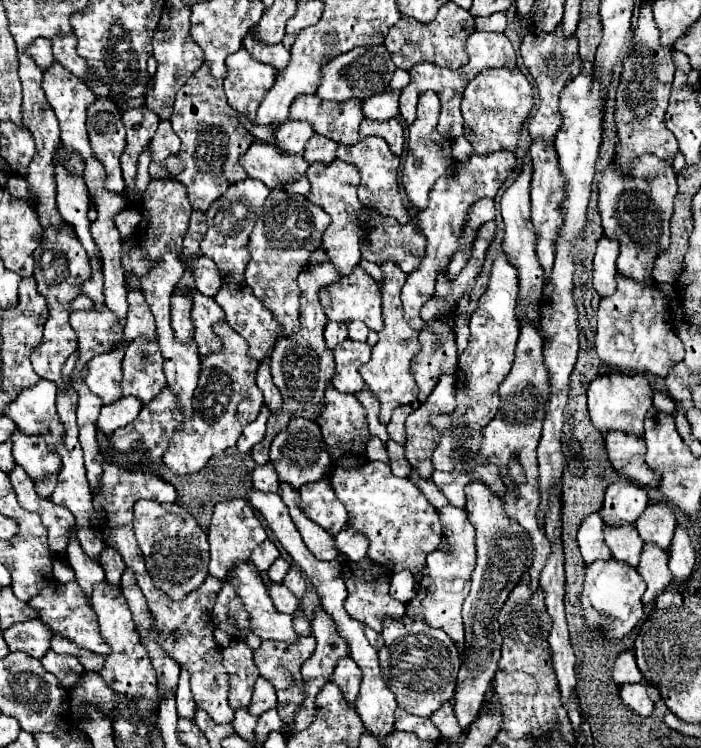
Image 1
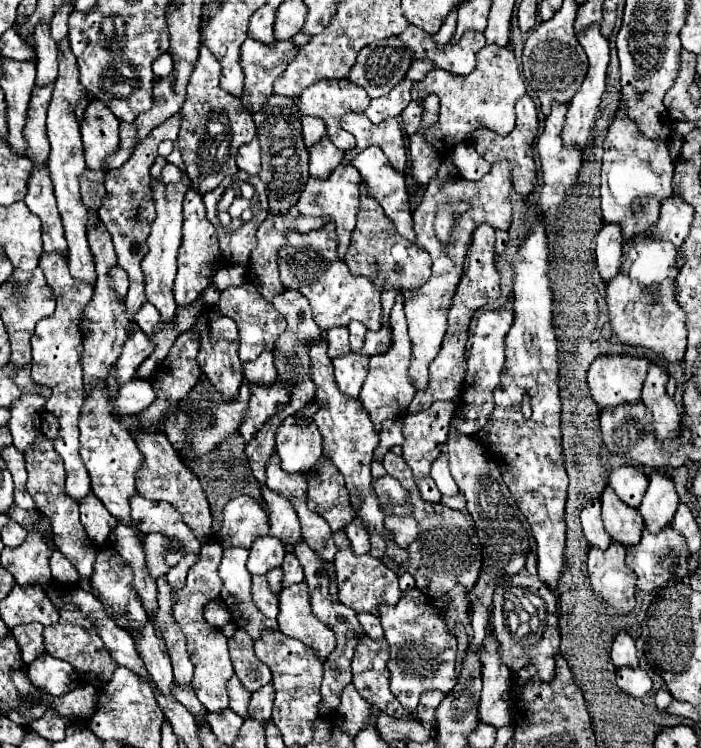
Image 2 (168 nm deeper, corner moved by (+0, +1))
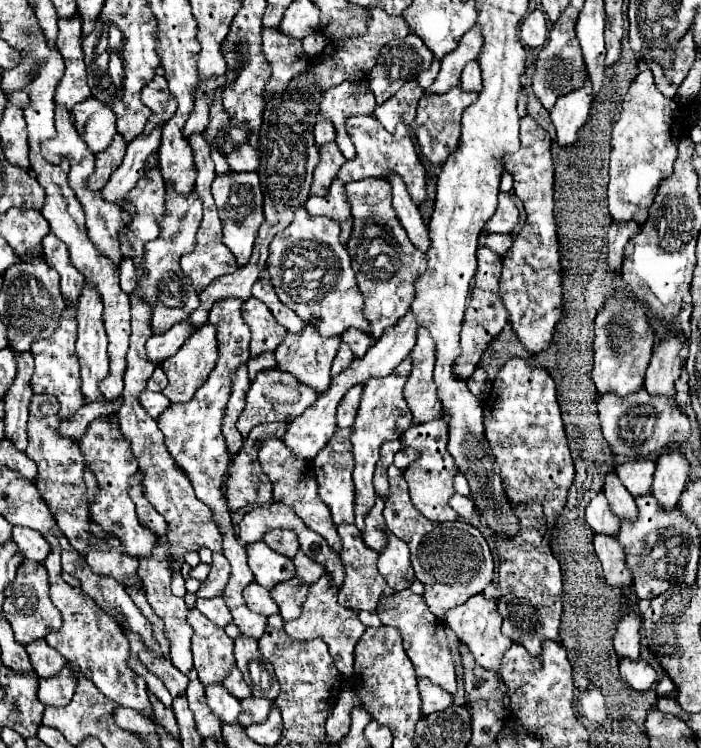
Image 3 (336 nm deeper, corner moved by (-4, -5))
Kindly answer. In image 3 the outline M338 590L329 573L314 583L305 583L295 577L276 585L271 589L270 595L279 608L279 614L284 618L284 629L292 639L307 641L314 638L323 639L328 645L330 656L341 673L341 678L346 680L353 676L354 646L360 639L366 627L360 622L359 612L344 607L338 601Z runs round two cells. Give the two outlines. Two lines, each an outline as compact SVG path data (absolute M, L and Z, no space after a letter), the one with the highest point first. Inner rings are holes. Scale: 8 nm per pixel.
M329 573L322 574L318 581L311 583L306 602L302 605L302 614L298 619L285 621L284 629L292 639L307 641L314 638L323 639L328 645L330 656L341 673L341 678L346 680L353 676L354 646L360 639L366 627L360 622L359 612L344 607L338 601L338 590Z
M295 577L276 585L271 589L270 595L279 608L279 614L285 621L298 619L302 614L302 605L306 602L306 596L310 588L309 583L305 583Z

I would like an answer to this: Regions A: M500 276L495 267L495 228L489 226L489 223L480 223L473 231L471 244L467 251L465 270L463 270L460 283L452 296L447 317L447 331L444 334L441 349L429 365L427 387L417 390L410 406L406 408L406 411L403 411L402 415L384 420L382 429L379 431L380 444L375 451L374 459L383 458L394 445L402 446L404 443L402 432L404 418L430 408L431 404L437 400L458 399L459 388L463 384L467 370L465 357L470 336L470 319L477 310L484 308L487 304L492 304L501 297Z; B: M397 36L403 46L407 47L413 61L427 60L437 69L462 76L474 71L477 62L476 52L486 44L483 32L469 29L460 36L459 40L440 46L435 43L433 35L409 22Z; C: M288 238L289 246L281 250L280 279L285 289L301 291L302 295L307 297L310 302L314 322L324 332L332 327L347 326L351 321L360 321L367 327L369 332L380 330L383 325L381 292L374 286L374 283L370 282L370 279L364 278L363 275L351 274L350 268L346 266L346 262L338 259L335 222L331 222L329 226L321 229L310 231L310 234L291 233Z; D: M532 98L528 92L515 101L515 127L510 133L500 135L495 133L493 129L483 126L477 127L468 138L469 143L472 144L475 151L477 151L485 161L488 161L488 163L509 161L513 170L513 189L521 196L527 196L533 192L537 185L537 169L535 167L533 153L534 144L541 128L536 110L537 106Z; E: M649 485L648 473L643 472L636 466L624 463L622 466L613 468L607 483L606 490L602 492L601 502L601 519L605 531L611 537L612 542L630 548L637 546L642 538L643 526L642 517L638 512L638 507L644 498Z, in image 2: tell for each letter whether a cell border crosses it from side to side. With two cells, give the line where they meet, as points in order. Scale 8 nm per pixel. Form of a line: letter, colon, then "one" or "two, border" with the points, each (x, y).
A: one
B: one
C: one
D: one
E: two, border (607, 486), (627, 505), (637, 508)

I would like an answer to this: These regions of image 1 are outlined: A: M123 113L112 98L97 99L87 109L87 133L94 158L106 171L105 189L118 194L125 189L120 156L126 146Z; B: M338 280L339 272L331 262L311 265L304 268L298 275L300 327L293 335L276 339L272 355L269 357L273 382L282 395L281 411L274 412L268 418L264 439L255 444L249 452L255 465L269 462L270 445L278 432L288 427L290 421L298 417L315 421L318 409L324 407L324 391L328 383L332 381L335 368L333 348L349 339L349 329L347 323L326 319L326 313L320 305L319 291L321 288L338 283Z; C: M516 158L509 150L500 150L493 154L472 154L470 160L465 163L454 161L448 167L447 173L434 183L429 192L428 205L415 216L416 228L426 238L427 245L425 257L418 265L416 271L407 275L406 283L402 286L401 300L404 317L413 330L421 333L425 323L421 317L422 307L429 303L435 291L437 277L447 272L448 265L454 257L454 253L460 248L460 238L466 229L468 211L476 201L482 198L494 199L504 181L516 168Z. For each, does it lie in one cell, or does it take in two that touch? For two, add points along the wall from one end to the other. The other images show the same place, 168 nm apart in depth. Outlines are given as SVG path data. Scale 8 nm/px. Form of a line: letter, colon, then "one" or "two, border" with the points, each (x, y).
A: one
B: two, border (329, 321), (323, 327), (323, 336), (326, 345), (332, 349)
C: one

